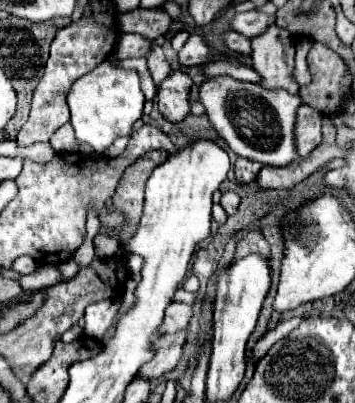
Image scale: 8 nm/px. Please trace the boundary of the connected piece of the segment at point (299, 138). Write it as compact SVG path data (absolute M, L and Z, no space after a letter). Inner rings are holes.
M300 105L296 117L296 145L298 153L306 157L314 147L320 145L322 139L322 119L324 115L310 105Z

